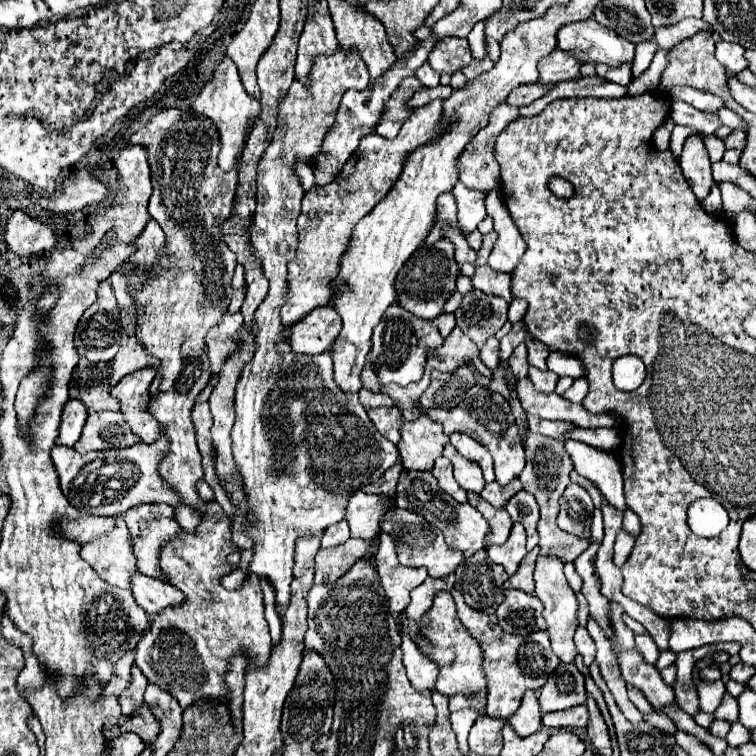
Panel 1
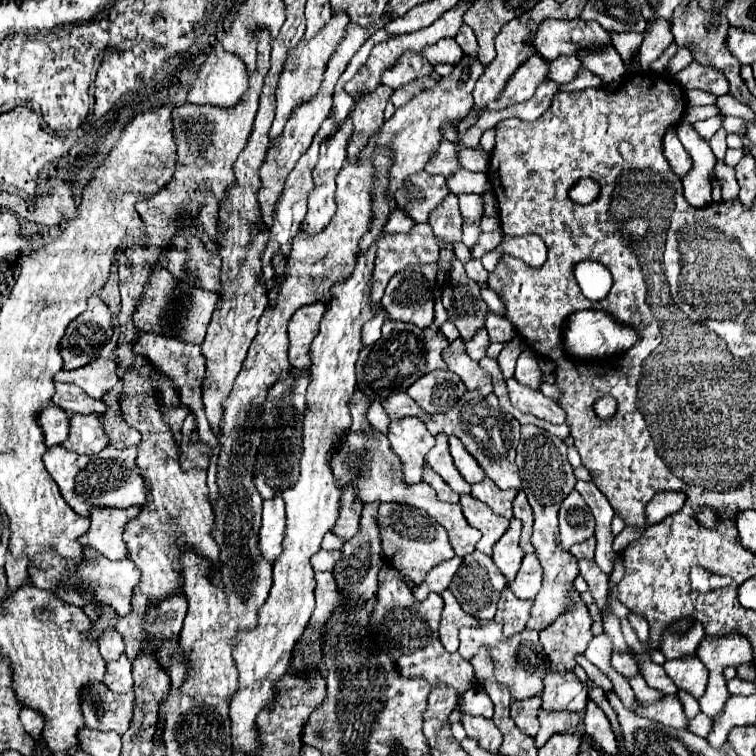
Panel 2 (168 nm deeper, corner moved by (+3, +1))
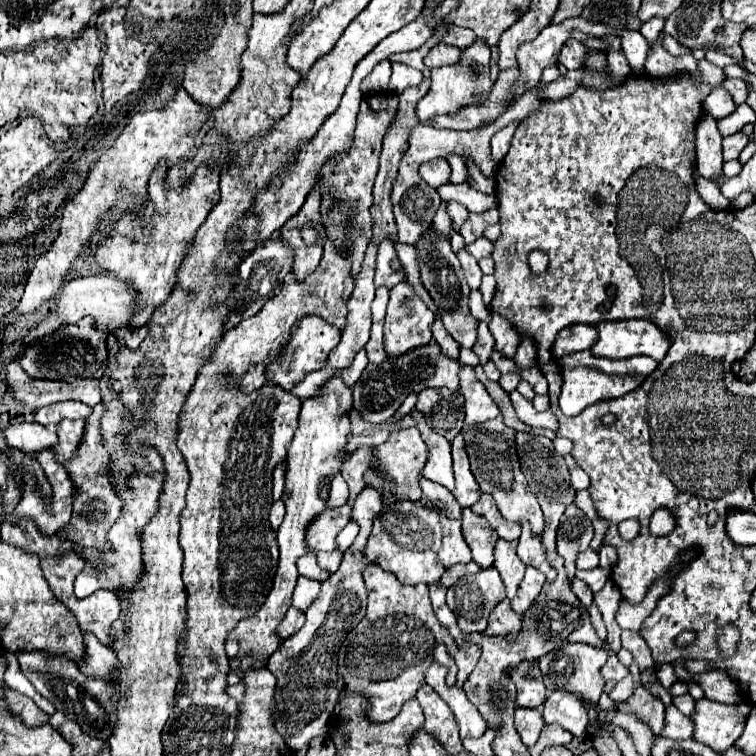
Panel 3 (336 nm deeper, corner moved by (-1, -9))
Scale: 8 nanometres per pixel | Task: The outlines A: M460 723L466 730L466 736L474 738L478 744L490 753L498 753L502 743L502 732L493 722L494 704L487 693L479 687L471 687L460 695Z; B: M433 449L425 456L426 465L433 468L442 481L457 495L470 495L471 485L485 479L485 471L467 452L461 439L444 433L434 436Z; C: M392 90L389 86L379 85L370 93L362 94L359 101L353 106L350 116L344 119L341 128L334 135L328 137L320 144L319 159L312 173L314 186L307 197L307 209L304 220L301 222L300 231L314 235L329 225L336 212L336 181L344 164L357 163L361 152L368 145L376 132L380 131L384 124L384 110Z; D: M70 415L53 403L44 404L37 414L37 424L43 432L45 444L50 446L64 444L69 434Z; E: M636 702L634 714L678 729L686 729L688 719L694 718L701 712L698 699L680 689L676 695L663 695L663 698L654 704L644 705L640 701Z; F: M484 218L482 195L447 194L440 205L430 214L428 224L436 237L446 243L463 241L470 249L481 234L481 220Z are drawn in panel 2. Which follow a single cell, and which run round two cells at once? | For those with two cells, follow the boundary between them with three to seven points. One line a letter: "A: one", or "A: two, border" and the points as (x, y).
A: two, border (461, 712), (481, 715), (491, 719)
B: two, border (448, 436), (447, 448), (449, 455), (460, 475), (470, 485)
C: two, border (349, 116), (352, 122), (352, 132), (346, 146), (347, 161)
D: one
E: two, border (676, 695), (684, 714), (688, 718)
F: two, border (458, 196), (457, 202), (462, 220), (462, 240)

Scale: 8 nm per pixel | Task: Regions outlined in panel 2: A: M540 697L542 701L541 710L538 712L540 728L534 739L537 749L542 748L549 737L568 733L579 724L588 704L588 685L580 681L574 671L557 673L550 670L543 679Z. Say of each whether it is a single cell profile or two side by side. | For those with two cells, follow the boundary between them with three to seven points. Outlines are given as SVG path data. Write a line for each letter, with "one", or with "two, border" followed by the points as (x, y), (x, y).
A: two, border (541, 709), (546, 711), (567, 710), (581, 714)

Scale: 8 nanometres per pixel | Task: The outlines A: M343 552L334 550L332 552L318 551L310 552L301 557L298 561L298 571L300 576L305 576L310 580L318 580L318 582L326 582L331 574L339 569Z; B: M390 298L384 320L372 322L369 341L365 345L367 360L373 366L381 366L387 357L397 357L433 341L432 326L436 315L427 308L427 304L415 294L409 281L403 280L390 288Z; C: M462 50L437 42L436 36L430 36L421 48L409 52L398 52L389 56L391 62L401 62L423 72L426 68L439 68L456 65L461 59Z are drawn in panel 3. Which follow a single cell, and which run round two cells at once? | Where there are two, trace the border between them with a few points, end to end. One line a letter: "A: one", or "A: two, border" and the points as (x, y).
A: two, border (316, 553), (316, 560), (331, 573)
B: two, border (384, 319), (383, 349), (388, 356)
C: two, border (438, 43), (422, 59), (427, 67)

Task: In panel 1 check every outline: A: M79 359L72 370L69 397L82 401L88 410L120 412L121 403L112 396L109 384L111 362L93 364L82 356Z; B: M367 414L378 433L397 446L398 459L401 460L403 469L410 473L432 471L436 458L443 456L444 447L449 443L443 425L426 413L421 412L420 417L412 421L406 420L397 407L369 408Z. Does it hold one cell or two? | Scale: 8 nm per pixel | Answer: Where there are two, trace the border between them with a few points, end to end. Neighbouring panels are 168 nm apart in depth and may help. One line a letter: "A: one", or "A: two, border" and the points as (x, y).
A: one
B: two, border (407, 421), (400, 429), (398, 445)

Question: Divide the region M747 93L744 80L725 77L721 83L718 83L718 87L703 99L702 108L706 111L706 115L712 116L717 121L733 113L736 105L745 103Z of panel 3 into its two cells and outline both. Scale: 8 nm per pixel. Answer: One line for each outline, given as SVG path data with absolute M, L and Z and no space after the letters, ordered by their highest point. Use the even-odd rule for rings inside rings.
M725 77L721 83L718 83L718 88L729 92L730 98L733 99L735 105L745 103L748 91L746 82L741 78Z
M717 87L703 99L702 108L706 111L706 115L712 116L717 121L733 113L736 105L730 98L729 92Z

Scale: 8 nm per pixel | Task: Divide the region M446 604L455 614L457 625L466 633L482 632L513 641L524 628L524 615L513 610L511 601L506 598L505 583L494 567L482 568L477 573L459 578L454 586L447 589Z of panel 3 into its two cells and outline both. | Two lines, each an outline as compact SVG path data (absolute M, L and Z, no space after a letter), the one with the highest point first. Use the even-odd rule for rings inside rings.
M482 568L477 573L459 578L454 586L450 586L446 593L446 604L456 616L457 625L466 633L484 633L489 623L490 614L502 599L506 597L506 588L499 571L494 568Z
M505 597L490 614L484 633L488 636L500 636L500 638L513 641L519 637L522 628L524 628L524 615L517 614L509 598Z

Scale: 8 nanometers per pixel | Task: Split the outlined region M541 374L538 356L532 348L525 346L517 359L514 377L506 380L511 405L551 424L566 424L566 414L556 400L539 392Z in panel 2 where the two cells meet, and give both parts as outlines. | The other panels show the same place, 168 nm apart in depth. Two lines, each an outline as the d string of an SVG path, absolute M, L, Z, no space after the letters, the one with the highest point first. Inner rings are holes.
M525 346L522 349L522 354L517 359L514 373L515 380L529 388L538 389L542 384L541 374L538 356L536 356L532 348Z
M514 377L506 380L506 384L514 408L554 425L566 424L566 414L556 400L543 396L539 389L519 384Z

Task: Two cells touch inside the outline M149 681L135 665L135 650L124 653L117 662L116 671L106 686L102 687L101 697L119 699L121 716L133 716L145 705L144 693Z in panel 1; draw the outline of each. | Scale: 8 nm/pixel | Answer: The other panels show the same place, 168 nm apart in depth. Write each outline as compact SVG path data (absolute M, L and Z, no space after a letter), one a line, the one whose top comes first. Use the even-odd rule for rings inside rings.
M135 650L124 653L117 662L116 671L106 686L102 687L101 697L119 699L131 682L131 670L135 664Z
M135 664L131 670L131 676L132 679L128 688L124 690L119 698L121 716L133 716L145 705L144 693L149 681Z

